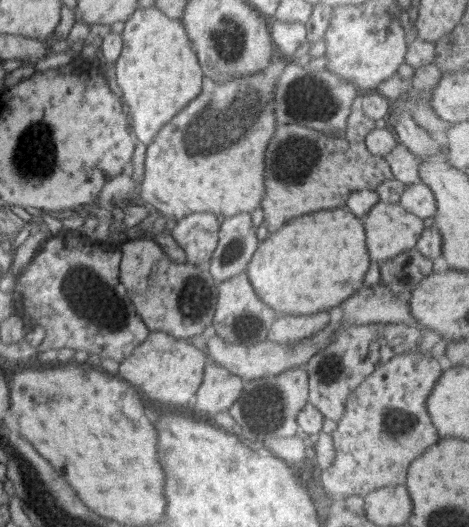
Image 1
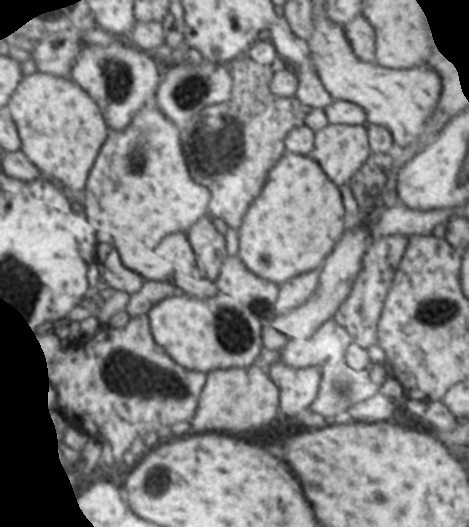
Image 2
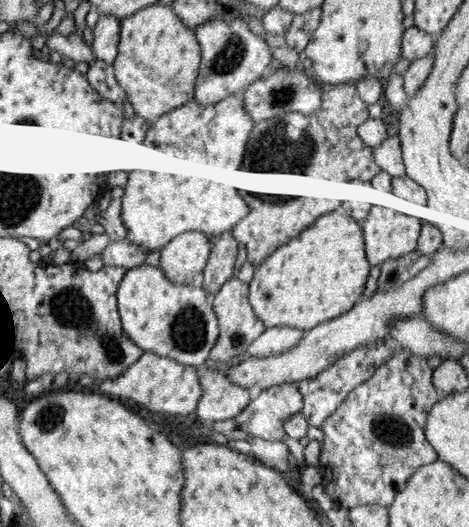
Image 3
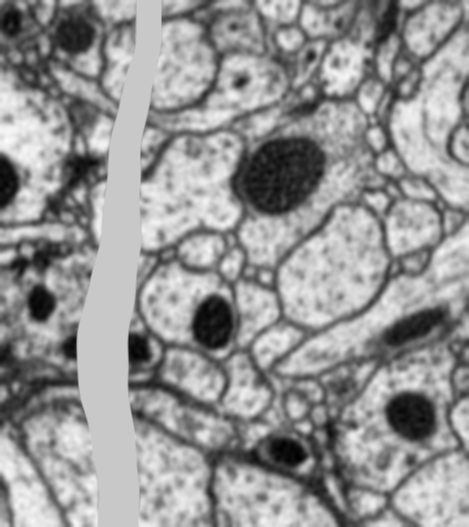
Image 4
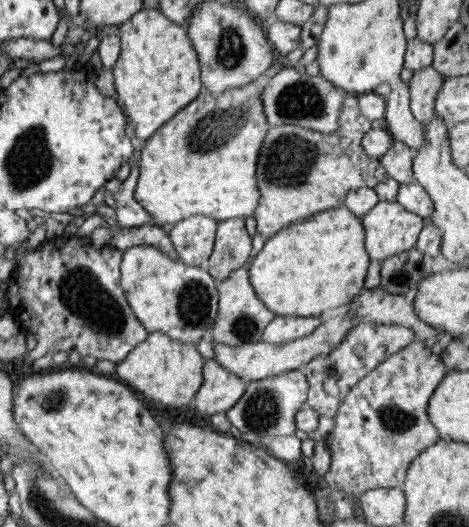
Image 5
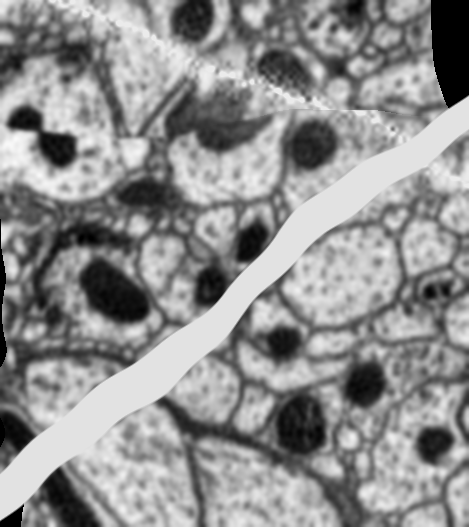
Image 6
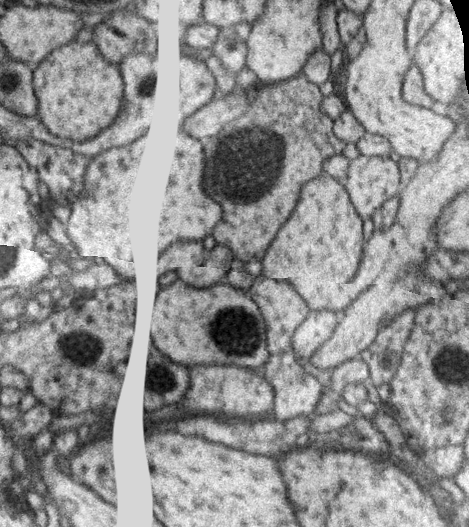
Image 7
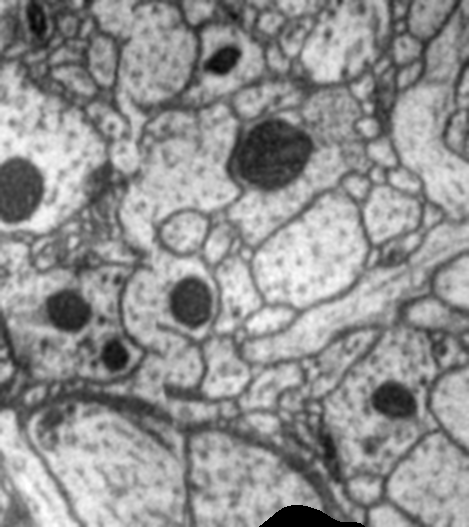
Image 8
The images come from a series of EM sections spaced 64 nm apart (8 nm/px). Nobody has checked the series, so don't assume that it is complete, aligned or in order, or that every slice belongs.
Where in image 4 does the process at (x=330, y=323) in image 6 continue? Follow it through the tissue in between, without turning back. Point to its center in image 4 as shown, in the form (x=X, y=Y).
(x=337, y=272)

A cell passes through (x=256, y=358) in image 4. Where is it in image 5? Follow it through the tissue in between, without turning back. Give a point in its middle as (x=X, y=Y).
(x=282, y=330)

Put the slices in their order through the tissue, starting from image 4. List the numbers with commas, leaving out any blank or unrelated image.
4, 7, 8, 3, 2, 5, 1, 6

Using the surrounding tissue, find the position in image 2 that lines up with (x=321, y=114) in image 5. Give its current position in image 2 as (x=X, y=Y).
(x=224, y=84)

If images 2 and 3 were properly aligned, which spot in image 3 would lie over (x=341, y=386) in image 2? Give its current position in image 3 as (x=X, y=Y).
(x=258, y=419)

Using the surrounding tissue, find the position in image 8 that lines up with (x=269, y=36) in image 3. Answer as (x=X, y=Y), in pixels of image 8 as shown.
(x=265, y=35)

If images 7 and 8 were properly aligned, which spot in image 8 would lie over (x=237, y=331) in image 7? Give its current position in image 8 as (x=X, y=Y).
(x=192, y=304)

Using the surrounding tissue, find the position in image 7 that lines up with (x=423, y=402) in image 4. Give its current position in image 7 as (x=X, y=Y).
(x=460, y=351)

